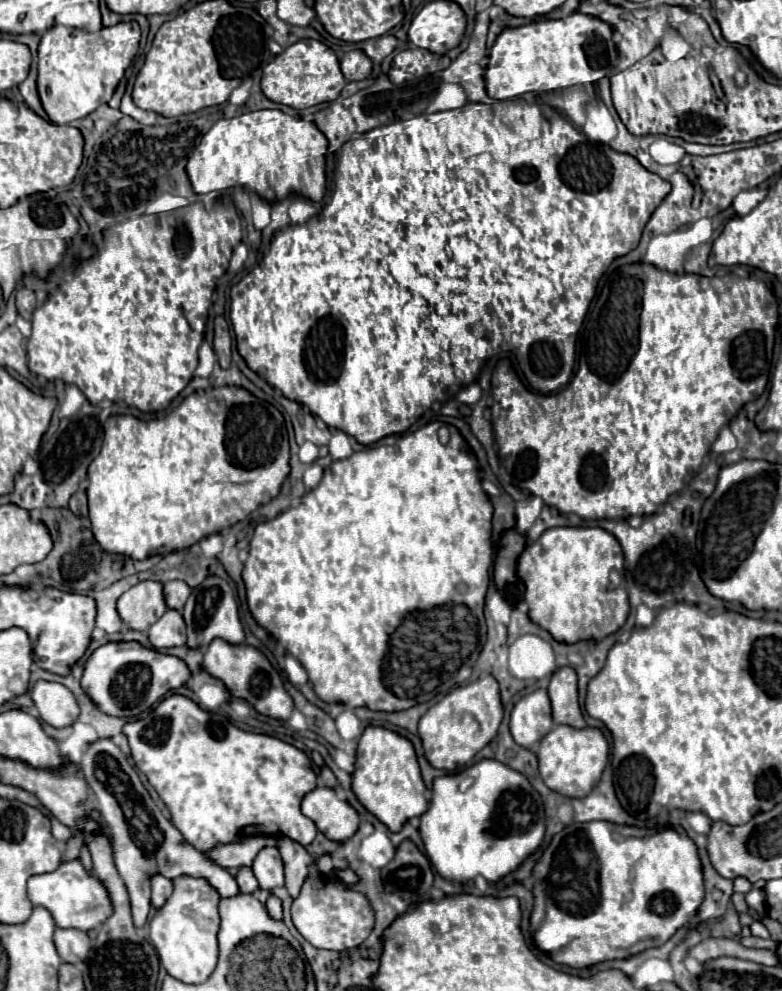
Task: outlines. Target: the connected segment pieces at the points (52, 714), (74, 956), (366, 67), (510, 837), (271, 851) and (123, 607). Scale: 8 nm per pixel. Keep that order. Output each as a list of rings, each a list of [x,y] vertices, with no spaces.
[[[39,680],[31,688],[31,698],[39,710],[41,720],[53,728],[71,726],[79,716],[79,706],[71,690],[67,690],[63,684]]]
[[[57,928],[55,930],[55,948],[63,962],[79,964],[79,962],[83,962],[83,958],[87,958],[87,952],[91,950],[91,940],[81,930]]]
[[[351,50],[341,60],[341,72],[347,82],[365,80],[371,74],[371,60],[361,50]]]
[[[479,760],[461,772],[435,778],[431,792],[433,798],[429,810],[421,816],[419,832],[431,864],[445,880],[473,882],[477,876],[483,876],[487,882],[495,884],[509,872],[515,872],[531,854],[543,846],[547,816],[539,792],[523,774],[515,772],[499,760]]]
[[[263,848],[259,850],[259,854],[255,856],[251,870],[259,882],[261,890],[275,890],[279,886],[285,884],[285,876],[283,876],[283,862],[279,856],[277,848]]]
[[[139,582],[117,600],[121,620],[137,632],[145,632],[167,610],[161,582]]]

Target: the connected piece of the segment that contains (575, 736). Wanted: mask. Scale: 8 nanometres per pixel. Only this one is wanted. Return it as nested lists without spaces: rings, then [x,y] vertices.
[[[555,726],[539,742],[537,758],[539,758],[539,774],[553,792],[559,792],[567,798],[583,798],[599,782],[601,772],[607,766],[609,744],[601,734],[601,730],[597,728],[577,730],[571,726]]]

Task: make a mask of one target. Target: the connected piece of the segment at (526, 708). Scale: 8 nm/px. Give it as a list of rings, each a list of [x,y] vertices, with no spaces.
[[[535,690],[523,696],[511,710],[509,730],[513,740],[523,748],[535,748],[535,744],[553,728],[551,704],[547,690]]]

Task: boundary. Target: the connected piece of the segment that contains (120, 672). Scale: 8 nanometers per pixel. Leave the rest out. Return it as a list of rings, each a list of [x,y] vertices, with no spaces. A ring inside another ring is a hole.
[[[137,642],[105,644],[97,648],[83,670],[81,686],[85,694],[103,710],[105,714],[137,720],[143,712],[149,712],[157,700],[161,700],[169,690],[177,690],[187,684],[191,672],[181,658],[161,654],[151,648],[143,648]]]

